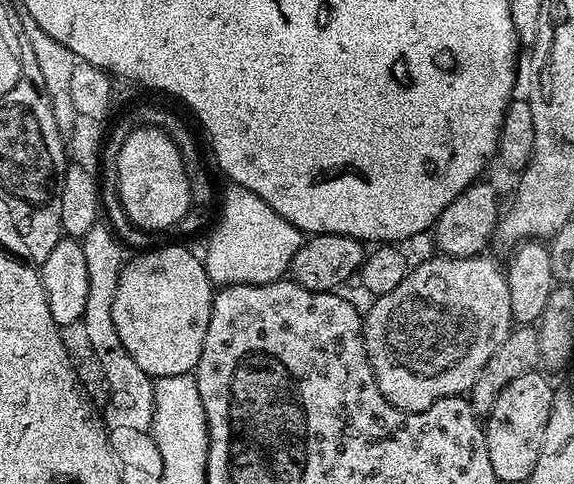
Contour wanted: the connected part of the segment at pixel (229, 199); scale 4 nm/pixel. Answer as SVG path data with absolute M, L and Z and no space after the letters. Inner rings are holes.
M228 183L227 189L223 192L223 209L219 212L219 225L215 229L212 227L211 241L207 244L207 256L205 263L207 266L207 276L211 279L212 285L226 286L229 284L268 284L274 280L288 275L293 258L297 250L305 242L304 233L299 231L297 226L293 226L273 206L269 206L253 190L249 190L240 184Z

